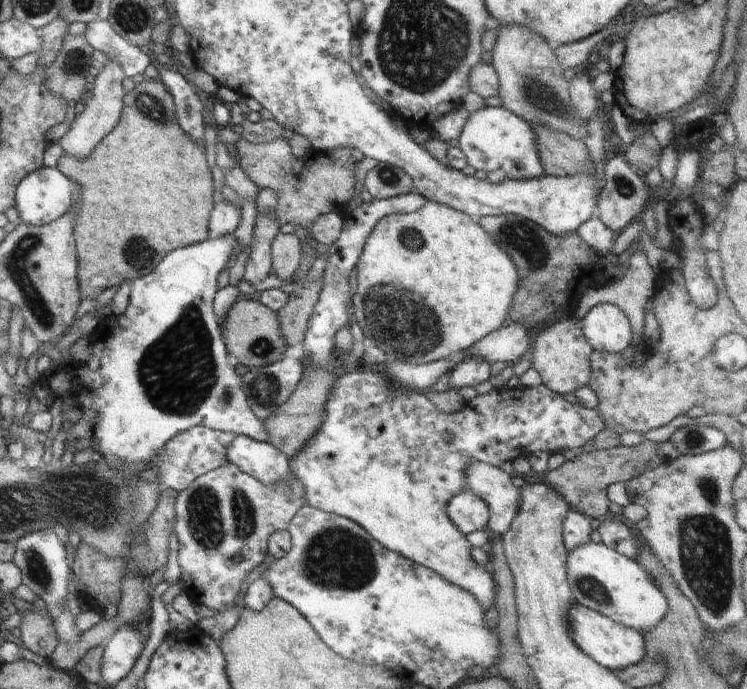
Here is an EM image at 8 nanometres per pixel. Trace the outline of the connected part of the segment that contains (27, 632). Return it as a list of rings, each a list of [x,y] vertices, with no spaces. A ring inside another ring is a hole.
[[[33,606],[30,613],[23,614],[19,626],[24,646],[46,658],[54,658],[60,643],[58,632],[53,620],[49,616],[42,615],[42,609]]]

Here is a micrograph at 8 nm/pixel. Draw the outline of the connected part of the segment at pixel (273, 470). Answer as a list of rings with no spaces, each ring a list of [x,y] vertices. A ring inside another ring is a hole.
[[[236,435],[226,451],[227,460],[237,464],[244,472],[262,484],[276,485],[292,476],[289,458],[266,441]]]

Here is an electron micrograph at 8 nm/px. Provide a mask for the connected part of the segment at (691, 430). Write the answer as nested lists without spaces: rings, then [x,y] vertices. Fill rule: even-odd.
[[[690,424],[676,429],[669,440],[682,455],[701,455],[730,444],[731,439],[715,427]]]

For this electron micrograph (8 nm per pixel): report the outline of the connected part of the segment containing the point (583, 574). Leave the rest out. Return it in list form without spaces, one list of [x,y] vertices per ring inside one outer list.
[[[602,541],[585,542],[567,552],[565,564],[568,584],[575,602],[591,608],[617,623],[639,630],[642,634],[664,616],[668,603],[648,573],[635,561],[608,548]]]

